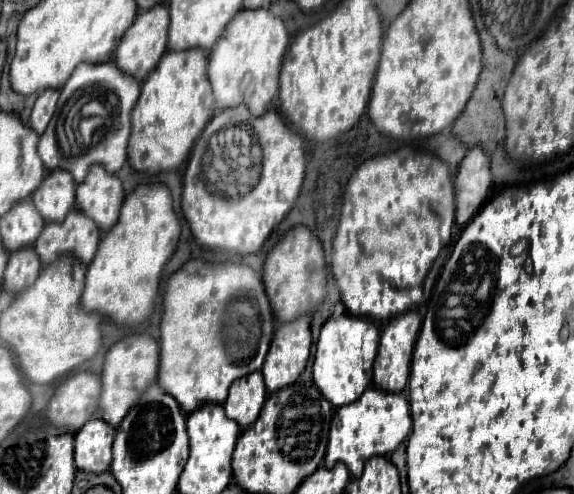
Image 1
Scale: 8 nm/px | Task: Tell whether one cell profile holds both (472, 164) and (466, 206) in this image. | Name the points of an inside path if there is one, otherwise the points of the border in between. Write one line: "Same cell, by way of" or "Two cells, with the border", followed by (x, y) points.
Same cell, by way of (476, 187)

